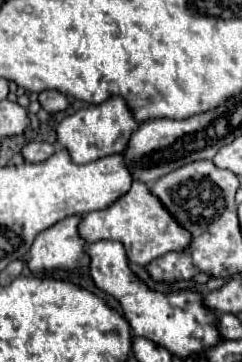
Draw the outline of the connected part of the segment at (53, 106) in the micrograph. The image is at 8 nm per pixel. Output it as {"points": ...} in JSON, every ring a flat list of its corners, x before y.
{"points":[[45,90,39,94,39,104,43,106,43,110,47,110,49,114,55,112,63,112,69,108,69,100,65,94,57,92,57,90]]}

